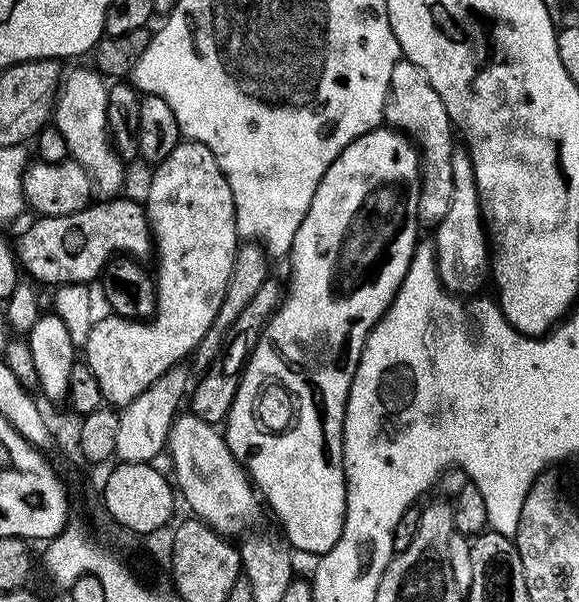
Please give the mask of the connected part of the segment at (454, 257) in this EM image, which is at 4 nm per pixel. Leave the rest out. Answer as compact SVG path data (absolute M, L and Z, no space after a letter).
M465 150L451 153L453 162L453 202L439 224L434 225L435 265L439 280L452 294L475 292L483 284L483 275L489 272L489 237L485 231L483 209L479 206L479 191L473 174L471 156Z

